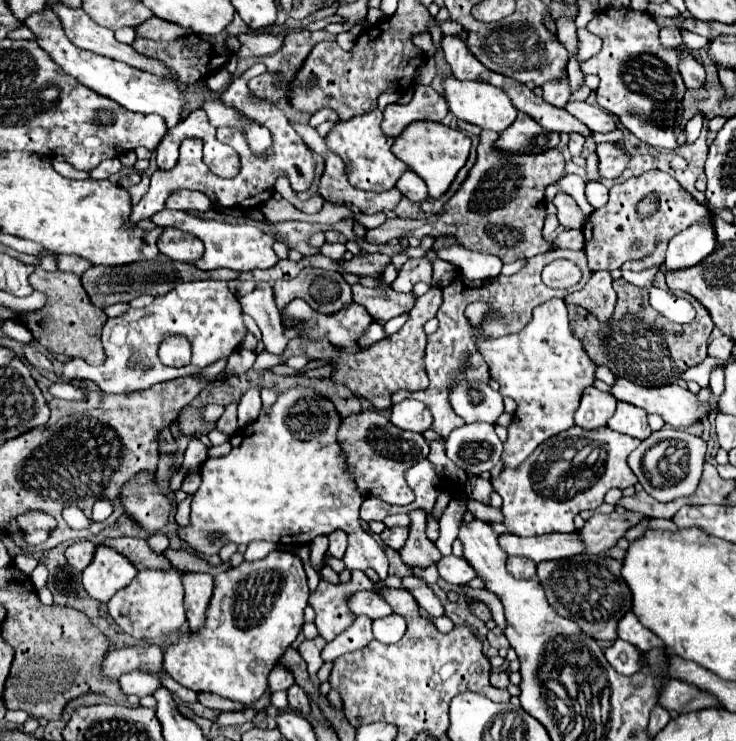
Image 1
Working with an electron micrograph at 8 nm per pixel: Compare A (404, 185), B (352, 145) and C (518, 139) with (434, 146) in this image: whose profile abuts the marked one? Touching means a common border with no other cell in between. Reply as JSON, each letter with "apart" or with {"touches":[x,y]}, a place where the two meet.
{"A":{"touches":[421,179]},"B":{"touches":[396,155]},"C":"apart"}

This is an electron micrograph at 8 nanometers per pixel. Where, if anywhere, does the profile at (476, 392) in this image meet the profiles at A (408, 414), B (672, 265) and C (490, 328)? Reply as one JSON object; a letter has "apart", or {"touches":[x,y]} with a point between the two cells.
{"A":"apart","B":"apart","C":{"touches":[450,395]}}

